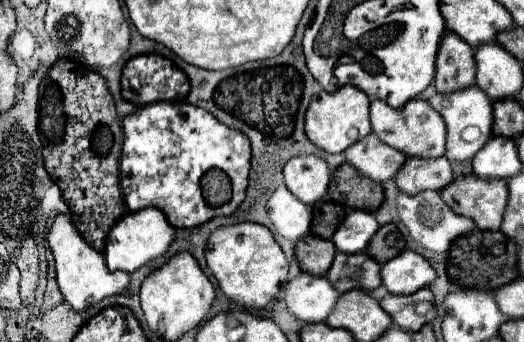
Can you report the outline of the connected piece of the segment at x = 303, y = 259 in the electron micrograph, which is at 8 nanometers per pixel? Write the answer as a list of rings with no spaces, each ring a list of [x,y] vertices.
[[[314,234],[304,236],[304,240],[298,240],[296,244],[296,260],[300,268],[316,276],[322,276],[328,272],[334,256],[336,256],[334,242],[314,236]]]

